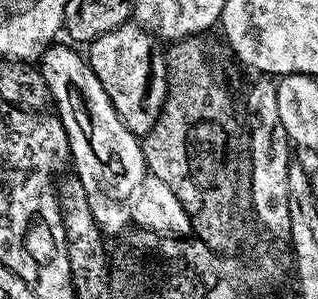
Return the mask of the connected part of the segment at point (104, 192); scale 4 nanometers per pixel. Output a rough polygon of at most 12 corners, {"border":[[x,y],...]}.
{"border":[[77,47],[40,71],[101,231],[125,233],[141,139]]}

